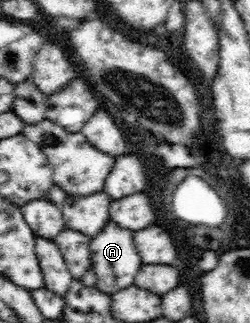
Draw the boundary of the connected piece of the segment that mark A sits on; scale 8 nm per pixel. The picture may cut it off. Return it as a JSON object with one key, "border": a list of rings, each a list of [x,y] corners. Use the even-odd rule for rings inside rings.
{"border":[[[109,222],[95,237],[89,238],[92,268],[95,274],[95,287],[104,294],[113,295],[134,284],[134,277],[143,264],[133,241],[134,231],[123,229]]]}

